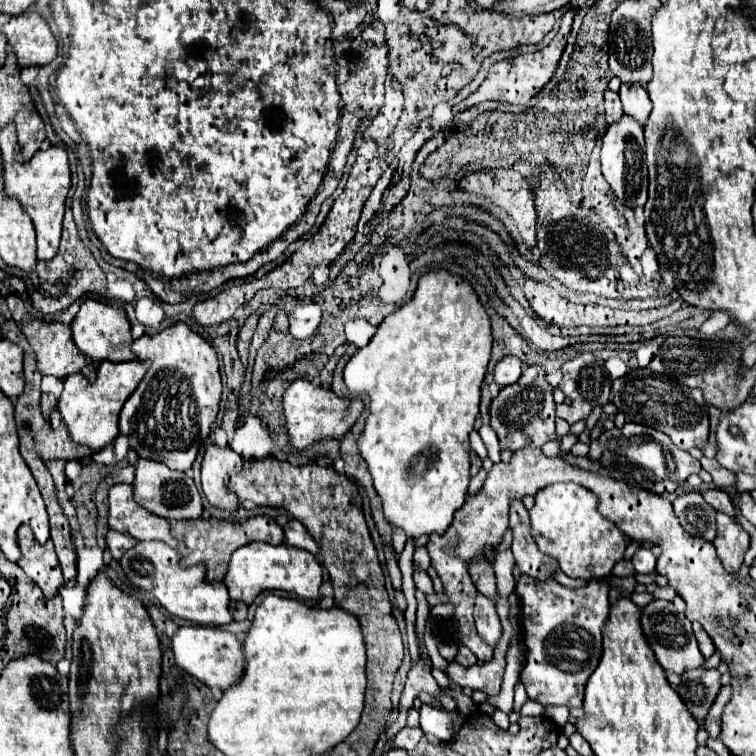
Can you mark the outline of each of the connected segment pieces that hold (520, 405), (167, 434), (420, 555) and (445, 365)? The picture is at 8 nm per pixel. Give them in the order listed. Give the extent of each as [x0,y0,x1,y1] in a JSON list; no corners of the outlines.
[[490,365,556,451],[120,321,222,471],[413,545,430,569],[344,271,492,537]]

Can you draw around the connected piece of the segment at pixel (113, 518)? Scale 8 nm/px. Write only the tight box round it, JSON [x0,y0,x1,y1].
[108,485,180,551]

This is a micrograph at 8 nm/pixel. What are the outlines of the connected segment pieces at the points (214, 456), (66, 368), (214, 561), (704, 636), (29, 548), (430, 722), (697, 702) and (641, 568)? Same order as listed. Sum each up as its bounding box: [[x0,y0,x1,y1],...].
[[202,445,242,511],[22,319,88,377],[178,515,284,581],[694,623,716,659],[18,525,62,597],[420,703,454,741],[678,669,720,721],[632,547,656,573]]

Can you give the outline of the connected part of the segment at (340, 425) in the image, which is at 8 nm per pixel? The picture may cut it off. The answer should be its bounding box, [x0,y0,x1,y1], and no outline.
[284,379,364,449]

